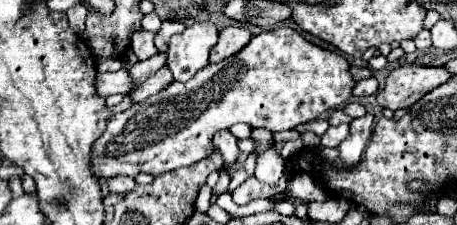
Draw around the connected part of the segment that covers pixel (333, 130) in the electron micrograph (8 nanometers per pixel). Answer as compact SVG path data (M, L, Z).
M342 123L338 127L330 127L324 133L324 145L326 147L338 147L346 137L348 137L348 125L346 123Z

